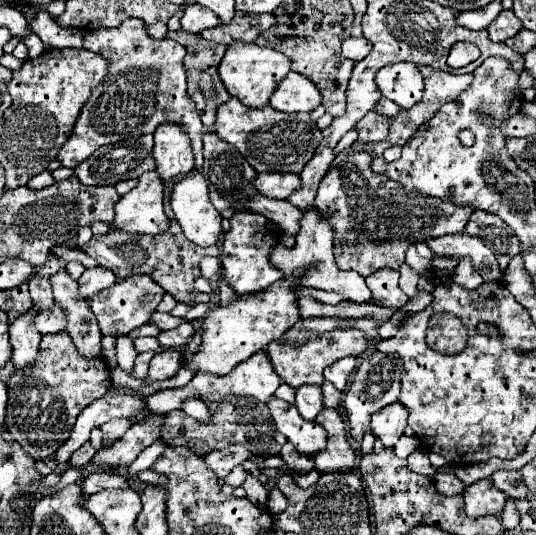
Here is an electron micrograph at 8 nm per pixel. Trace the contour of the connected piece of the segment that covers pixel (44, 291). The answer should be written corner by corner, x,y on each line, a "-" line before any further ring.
34,275
34,277
30,277
28,287
30,287
30,297
32,297
34,305
40,307
40,311
46,311
48,307
52,307
54,297
52,297
52,287
50,287
48,277

